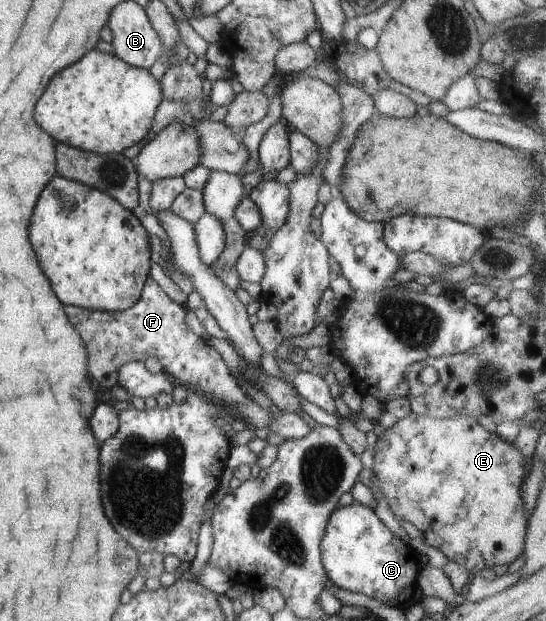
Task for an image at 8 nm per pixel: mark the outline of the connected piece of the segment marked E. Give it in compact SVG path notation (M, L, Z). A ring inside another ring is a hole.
M413 412L408 417L399 420L395 425L392 425L390 429L387 429L380 435L377 442L374 443L374 468L373 472L379 481L379 485L382 488L390 509L395 514L396 519L400 521L409 521L412 525L415 525L418 530L424 534L425 547L435 547L439 549L448 560L456 561L466 567L470 576L474 575L477 571L481 571L484 568L491 568L493 565L509 565L513 563L525 549L525 540L527 535L527 528L529 525L528 517L526 517L526 509L524 509L523 491L522 485L525 479L529 475L527 466L529 461L523 455L523 452L507 440L497 435L496 432L490 433L486 431L477 419L474 417L468 417L466 415L457 414L456 416L448 416L442 418L432 418L429 416L418 416Z

